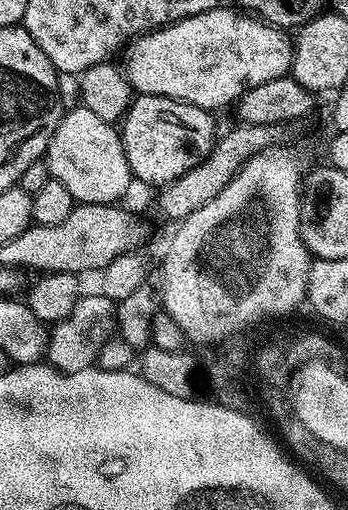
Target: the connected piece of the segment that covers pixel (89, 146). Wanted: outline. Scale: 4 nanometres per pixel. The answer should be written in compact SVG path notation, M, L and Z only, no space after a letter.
M82 105L64 114L47 147L45 162L50 178L61 181L79 203L118 204L133 184L120 132Z

